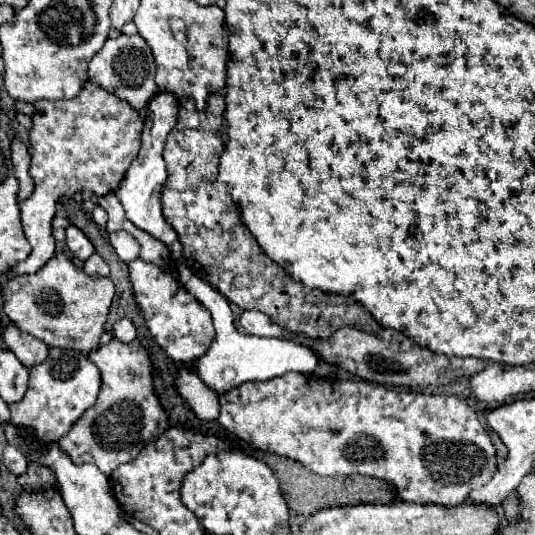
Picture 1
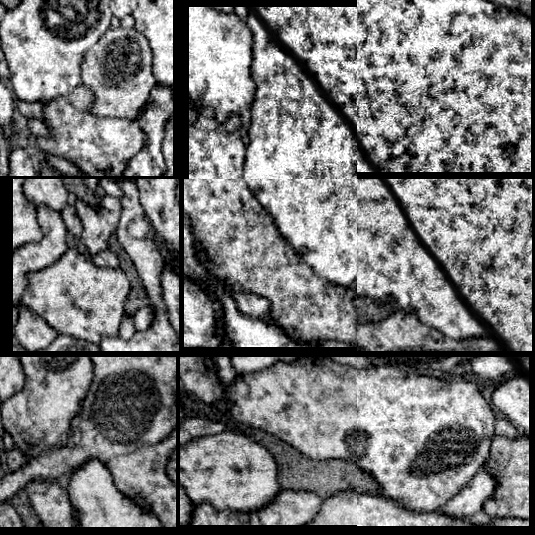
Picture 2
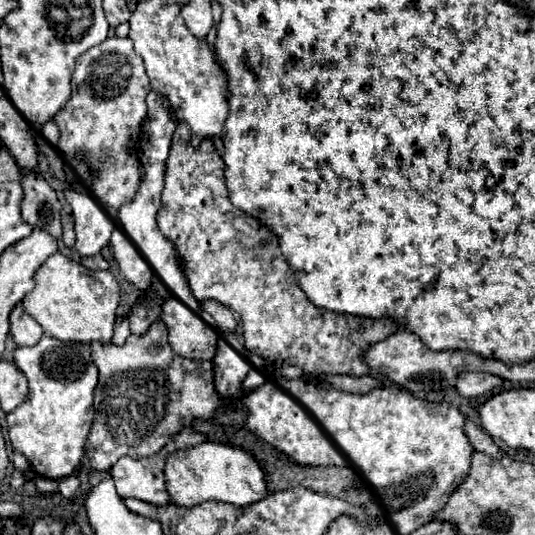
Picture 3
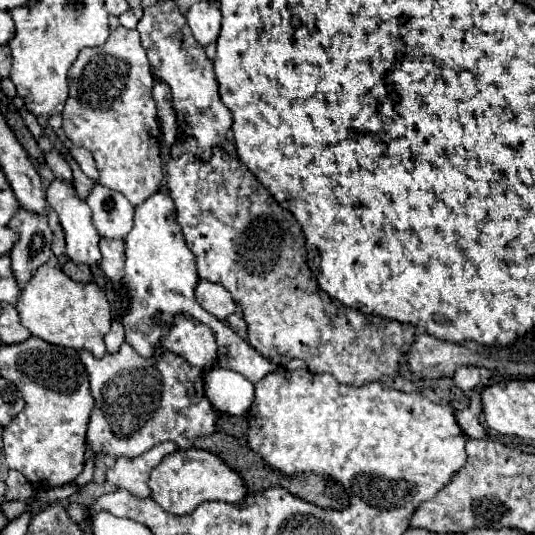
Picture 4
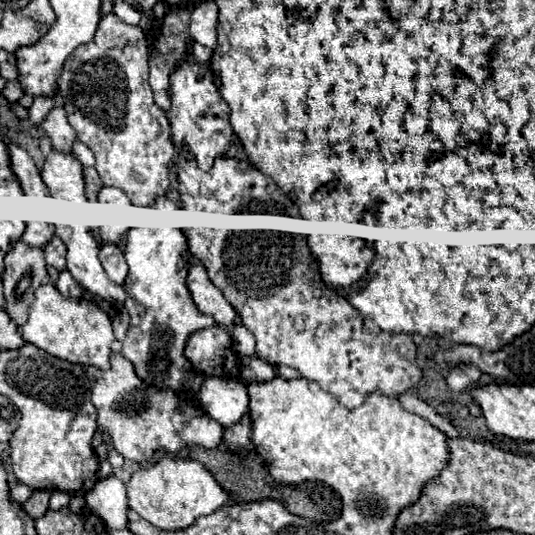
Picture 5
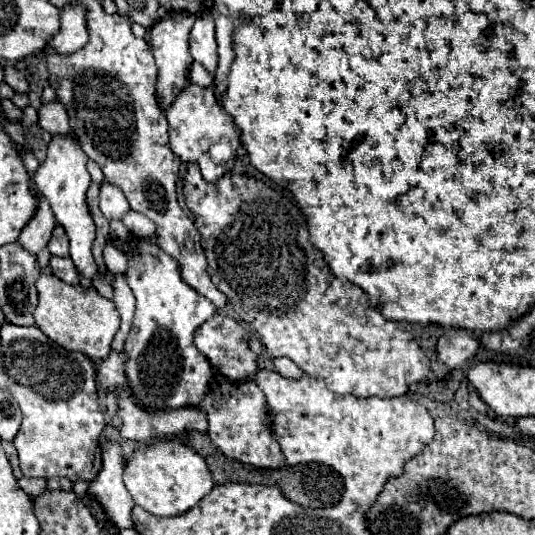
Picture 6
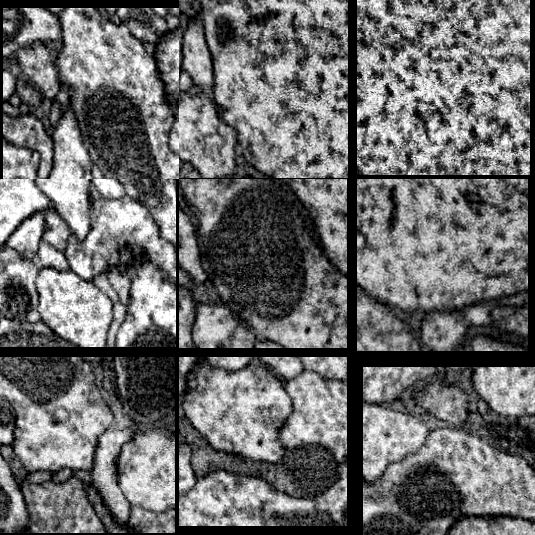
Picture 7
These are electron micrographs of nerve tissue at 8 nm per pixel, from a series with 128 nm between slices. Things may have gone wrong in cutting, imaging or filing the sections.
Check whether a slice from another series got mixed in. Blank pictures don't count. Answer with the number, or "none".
none

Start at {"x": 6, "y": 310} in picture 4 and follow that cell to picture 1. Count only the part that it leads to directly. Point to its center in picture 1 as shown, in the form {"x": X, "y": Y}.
{"x": 30, "y": 351}

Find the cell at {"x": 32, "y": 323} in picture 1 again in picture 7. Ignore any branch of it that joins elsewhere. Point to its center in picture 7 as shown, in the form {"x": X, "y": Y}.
{"x": 75, "y": 309}

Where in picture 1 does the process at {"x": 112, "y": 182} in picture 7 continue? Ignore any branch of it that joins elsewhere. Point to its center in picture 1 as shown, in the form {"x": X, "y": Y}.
{"x": 126, "y": 247}

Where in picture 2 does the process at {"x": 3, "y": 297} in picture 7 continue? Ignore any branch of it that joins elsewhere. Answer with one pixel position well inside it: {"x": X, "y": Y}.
{"x": 44, "y": 188}

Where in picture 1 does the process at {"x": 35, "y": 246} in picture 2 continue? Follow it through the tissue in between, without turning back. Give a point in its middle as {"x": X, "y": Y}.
{"x": 87, "y": 143}

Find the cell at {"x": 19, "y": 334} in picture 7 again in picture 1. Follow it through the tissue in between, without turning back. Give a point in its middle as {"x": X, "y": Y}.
{"x": 62, "y": 390}

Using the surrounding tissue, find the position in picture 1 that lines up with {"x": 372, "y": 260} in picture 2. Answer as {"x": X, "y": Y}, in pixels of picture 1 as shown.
{"x": 367, "y": 273}

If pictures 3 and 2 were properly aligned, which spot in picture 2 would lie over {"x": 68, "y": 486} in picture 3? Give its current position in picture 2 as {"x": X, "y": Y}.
{"x": 61, "y": 480}

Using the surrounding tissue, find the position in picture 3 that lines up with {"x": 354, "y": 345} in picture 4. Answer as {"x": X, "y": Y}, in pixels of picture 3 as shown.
{"x": 346, "y": 352}

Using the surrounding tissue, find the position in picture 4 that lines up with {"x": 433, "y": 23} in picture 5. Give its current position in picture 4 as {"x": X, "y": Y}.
{"x": 433, "y": 32}

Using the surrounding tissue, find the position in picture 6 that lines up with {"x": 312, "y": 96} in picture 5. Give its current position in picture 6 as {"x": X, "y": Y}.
{"x": 312, "y": 105}

